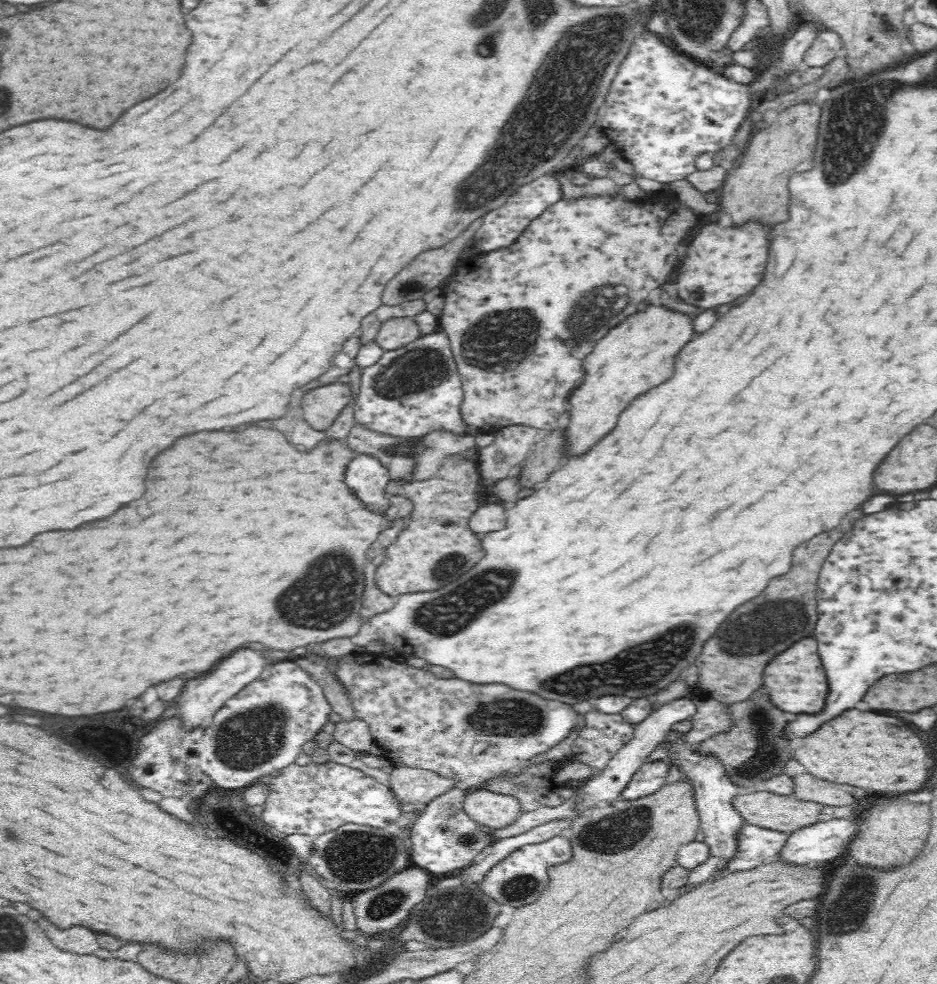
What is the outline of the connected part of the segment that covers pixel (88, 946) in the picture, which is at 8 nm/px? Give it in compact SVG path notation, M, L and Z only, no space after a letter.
M14 904L14 908L18 908L20 914L30 916L30 920L38 922L40 928L44 930L44 934L48 936L48 940L60 950L86 956L86 954L92 954L98 948L96 934L90 932L90 930L86 930L86 928L70 928L70 930L60 932L58 928L52 928L52 924L48 924L48 920L44 920L44 916L40 916L40 912L32 910L30 906L26 906L26 904Z

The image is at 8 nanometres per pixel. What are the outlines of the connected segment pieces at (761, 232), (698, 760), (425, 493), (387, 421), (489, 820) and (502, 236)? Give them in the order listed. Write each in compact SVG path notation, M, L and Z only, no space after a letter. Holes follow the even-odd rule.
M748 220L740 226L722 228L716 222L710 222L698 230L692 238L686 258L678 268L678 294L696 306L708 308L714 304L726 304L738 298L740 294L750 292L760 284L768 260L772 228L758 220ZM692 294L712 294L712 296L690 296Z
M673 730L667 733L665 740L670 743L670 746L668 746L668 761L675 764L681 770L683 776L688 777L690 783L692 783L696 808L700 818L699 828L703 830L706 836L703 843L708 847L708 856L700 864L691 868L688 878L686 878L687 886L695 886L724 874L727 871L728 862L734 858L739 850L738 836L746 822L735 809L733 800L743 791L728 780L725 770L717 758L702 756L699 752L695 752L694 746L679 740L680 735Z
M459 454L447 456L436 476L426 481L412 481L402 486L401 494L412 503L408 528L402 529L396 542L386 546L386 558L376 568L376 584L379 589L395 597L400 593L436 590L446 582L466 572L476 560L480 560L480 536L471 530L466 519L479 507L481 480L476 472L475 459L470 460Z
M441 328L434 334L421 335L402 348L385 351L373 365L362 367L358 396L354 402L355 421L371 430L398 437L424 437L433 431L467 434L461 422L460 376Z
M484 787L467 792L464 810L472 820L484 824L490 830L514 824L523 811L520 801L515 796L492 792Z
M554 176L538 178L533 182L517 188L497 210L491 210L484 214L482 225L475 233L477 250L464 252L462 258L470 257L472 254L488 251L490 249L499 249L506 244L510 244L521 233L523 228L534 218L540 216L548 206L558 202L562 198L561 181L558 182Z

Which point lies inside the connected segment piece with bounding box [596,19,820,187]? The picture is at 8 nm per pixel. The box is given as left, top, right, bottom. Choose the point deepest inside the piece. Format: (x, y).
(661, 111)

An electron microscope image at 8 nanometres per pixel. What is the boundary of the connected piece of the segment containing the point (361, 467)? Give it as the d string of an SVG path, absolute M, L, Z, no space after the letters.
M364 454L356 456L344 472L344 484L352 490L356 500L374 514L384 514L390 506L386 500L386 485L390 481L388 472L380 466L378 460Z

